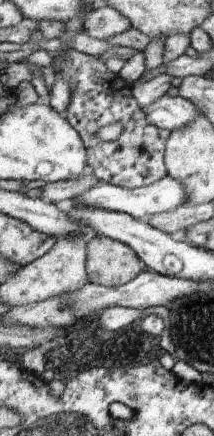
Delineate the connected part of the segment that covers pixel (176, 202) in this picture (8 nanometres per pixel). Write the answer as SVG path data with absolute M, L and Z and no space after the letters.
M167 175L163 180L151 186L139 187L138 189L126 189L100 181L91 190L74 198L74 200L78 206L97 207L118 213L127 213L136 219L145 220L147 216L172 211L178 206L186 206L187 195L183 183Z

